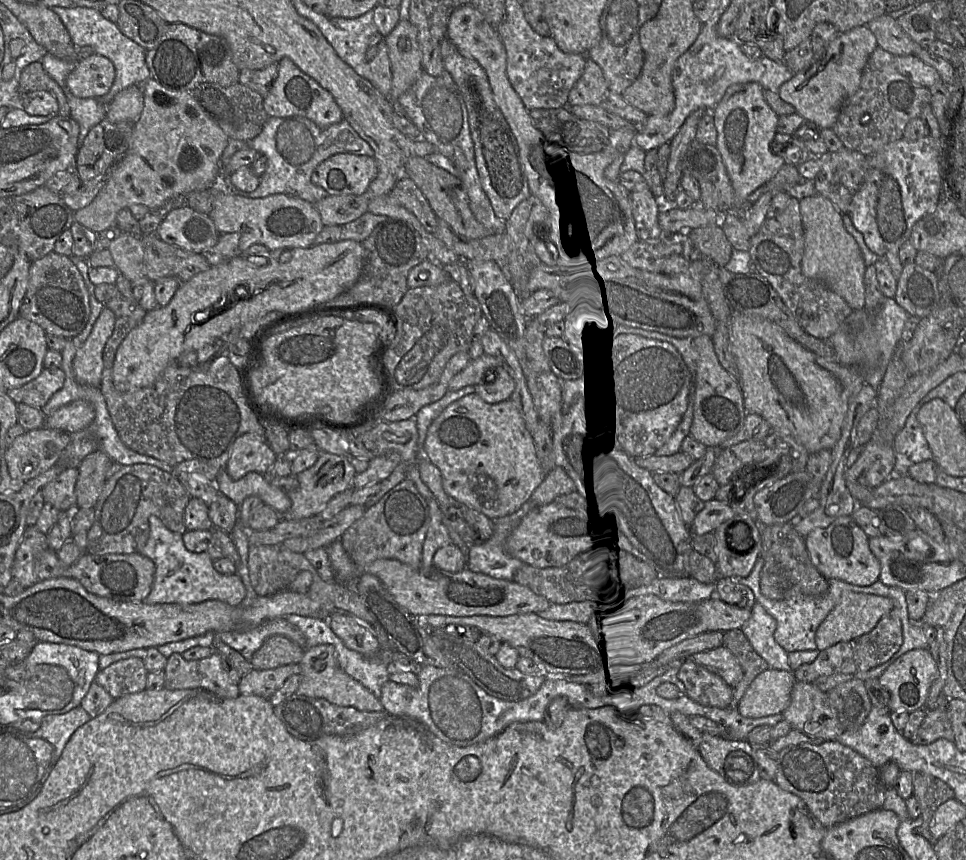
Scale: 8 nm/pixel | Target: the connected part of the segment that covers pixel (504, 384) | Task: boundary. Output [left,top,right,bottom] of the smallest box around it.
[475,366,515,404]

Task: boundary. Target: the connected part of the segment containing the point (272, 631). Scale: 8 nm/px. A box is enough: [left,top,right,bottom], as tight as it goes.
[216,618,306,661]

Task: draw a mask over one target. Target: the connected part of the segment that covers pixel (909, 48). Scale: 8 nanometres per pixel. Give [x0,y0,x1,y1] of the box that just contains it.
[867,15,923,56]

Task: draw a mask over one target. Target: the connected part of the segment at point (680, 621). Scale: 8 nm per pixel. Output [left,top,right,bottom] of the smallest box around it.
[589,594,751,665]

